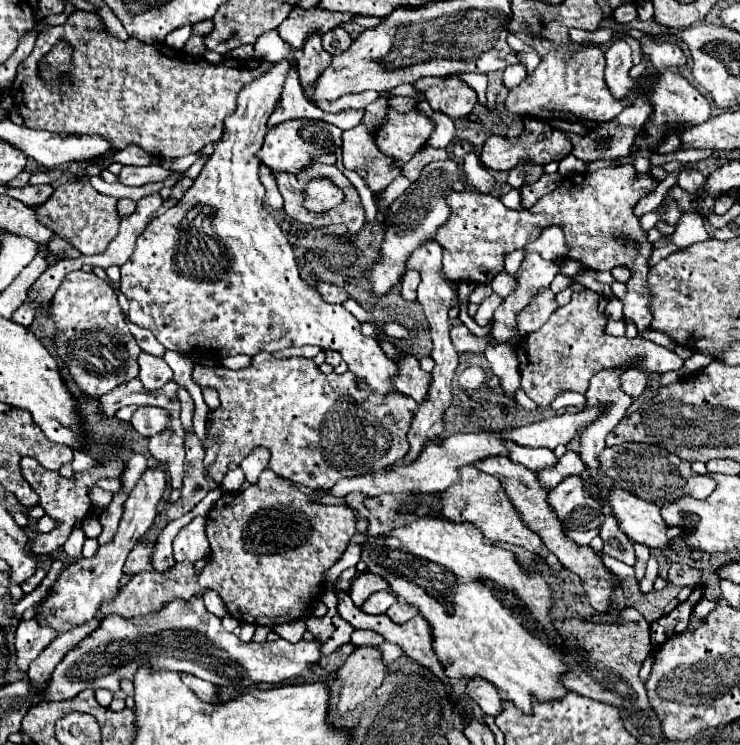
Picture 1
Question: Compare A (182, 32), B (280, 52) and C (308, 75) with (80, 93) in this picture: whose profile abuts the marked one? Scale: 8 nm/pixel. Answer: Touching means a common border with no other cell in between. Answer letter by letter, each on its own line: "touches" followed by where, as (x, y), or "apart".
A: touches (172, 46)
B: touches (262, 60)
C: apart

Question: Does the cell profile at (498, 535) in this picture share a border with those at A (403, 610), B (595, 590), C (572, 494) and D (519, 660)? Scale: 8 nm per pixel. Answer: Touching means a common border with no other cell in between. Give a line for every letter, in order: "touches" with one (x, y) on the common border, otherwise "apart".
A: apart
B: touches (518, 514)
C: apart
D: touches (473, 526)

